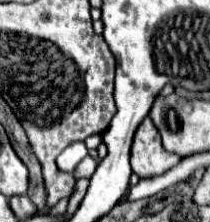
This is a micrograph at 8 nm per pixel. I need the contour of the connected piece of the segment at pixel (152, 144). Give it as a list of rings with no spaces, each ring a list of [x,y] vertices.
[[[147,116],[139,124],[135,138],[133,138],[133,146],[131,146],[133,172],[139,178],[153,178],[171,170],[177,162],[181,162],[181,158],[163,148],[159,132],[155,130],[151,118]]]

